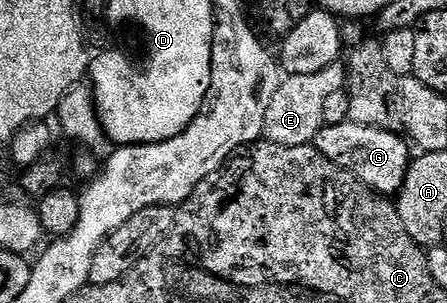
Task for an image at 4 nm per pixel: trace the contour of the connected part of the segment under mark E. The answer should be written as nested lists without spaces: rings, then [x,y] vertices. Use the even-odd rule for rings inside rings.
[[[335,63],[316,71],[316,75],[296,75],[279,80],[278,89],[268,103],[264,119],[264,137],[273,145],[300,147],[310,145],[326,125],[324,102],[331,95],[343,92],[346,87],[346,69]]]

